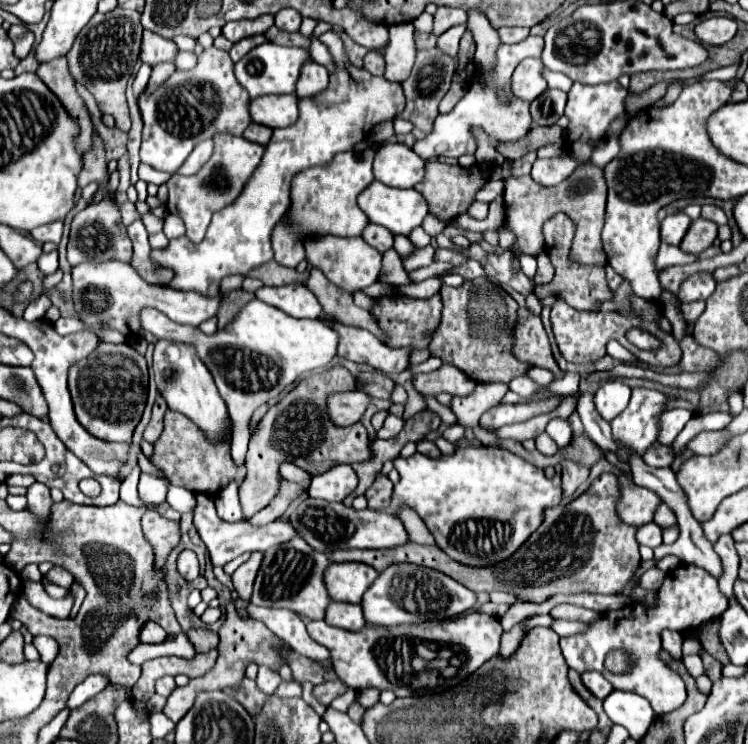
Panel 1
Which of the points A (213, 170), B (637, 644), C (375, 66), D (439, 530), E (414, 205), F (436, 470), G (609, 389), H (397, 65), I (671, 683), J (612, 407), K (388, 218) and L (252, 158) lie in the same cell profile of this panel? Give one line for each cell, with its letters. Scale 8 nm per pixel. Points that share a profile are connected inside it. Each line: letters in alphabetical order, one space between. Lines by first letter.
A L
B I
C
D F
E K
G J
H

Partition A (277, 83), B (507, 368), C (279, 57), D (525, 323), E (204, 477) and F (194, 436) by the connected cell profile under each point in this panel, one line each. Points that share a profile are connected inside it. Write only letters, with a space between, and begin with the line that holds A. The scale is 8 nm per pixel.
A C
B
D
E F

